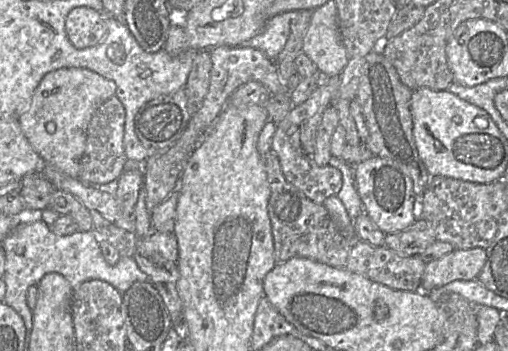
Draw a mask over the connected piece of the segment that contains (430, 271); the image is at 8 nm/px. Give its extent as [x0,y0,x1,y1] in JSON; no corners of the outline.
[421,247,486,292]

